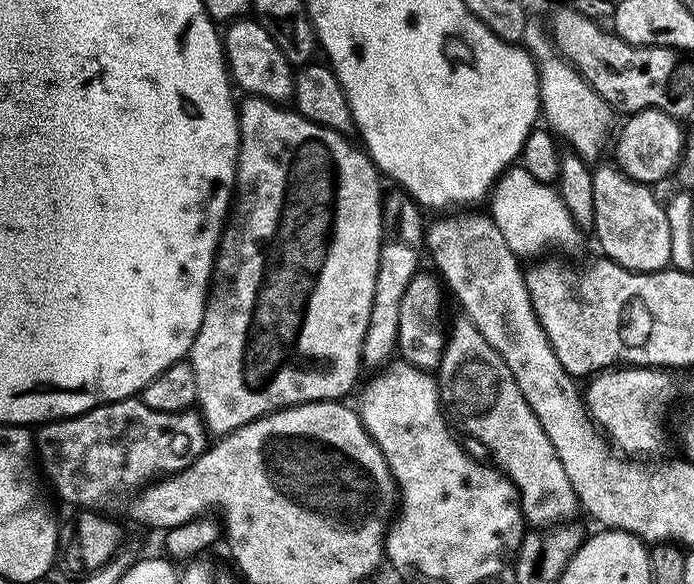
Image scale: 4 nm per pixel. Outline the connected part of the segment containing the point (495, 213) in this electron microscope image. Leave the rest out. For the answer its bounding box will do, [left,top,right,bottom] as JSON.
[490,166,585,260]

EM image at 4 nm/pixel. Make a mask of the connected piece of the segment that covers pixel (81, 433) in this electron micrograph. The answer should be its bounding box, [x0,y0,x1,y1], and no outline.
[34,398,210,514]

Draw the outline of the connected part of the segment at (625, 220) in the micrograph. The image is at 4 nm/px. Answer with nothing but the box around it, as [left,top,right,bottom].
[594,166,671,272]

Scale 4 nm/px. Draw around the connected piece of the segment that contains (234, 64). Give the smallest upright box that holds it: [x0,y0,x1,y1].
[224,18,296,105]

